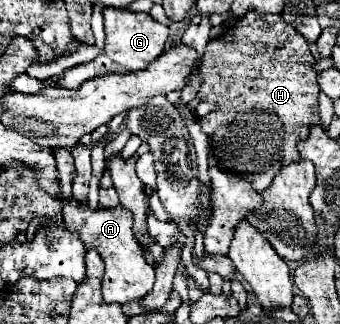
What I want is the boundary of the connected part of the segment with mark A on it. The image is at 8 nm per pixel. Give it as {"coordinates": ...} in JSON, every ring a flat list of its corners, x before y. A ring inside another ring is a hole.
{"coordinates":[[74,196,68,198,68,205,63,206,63,223,70,226,70,230,78,232,86,248,98,250,106,264,106,272,102,278,102,296,106,302,130,302,144,298,154,286,154,268,146,264,142,256,142,248,132,232,132,214,118,206,118,208,88,208,80,204]]}

